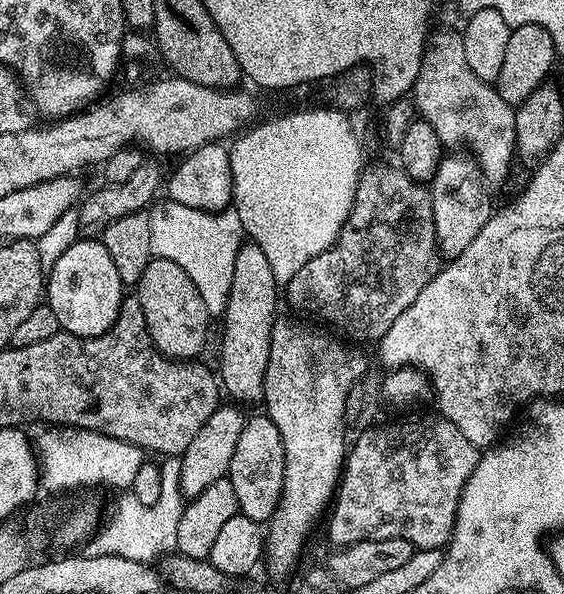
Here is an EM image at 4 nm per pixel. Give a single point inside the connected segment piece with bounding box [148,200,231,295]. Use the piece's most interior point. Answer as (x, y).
(176, 232)

